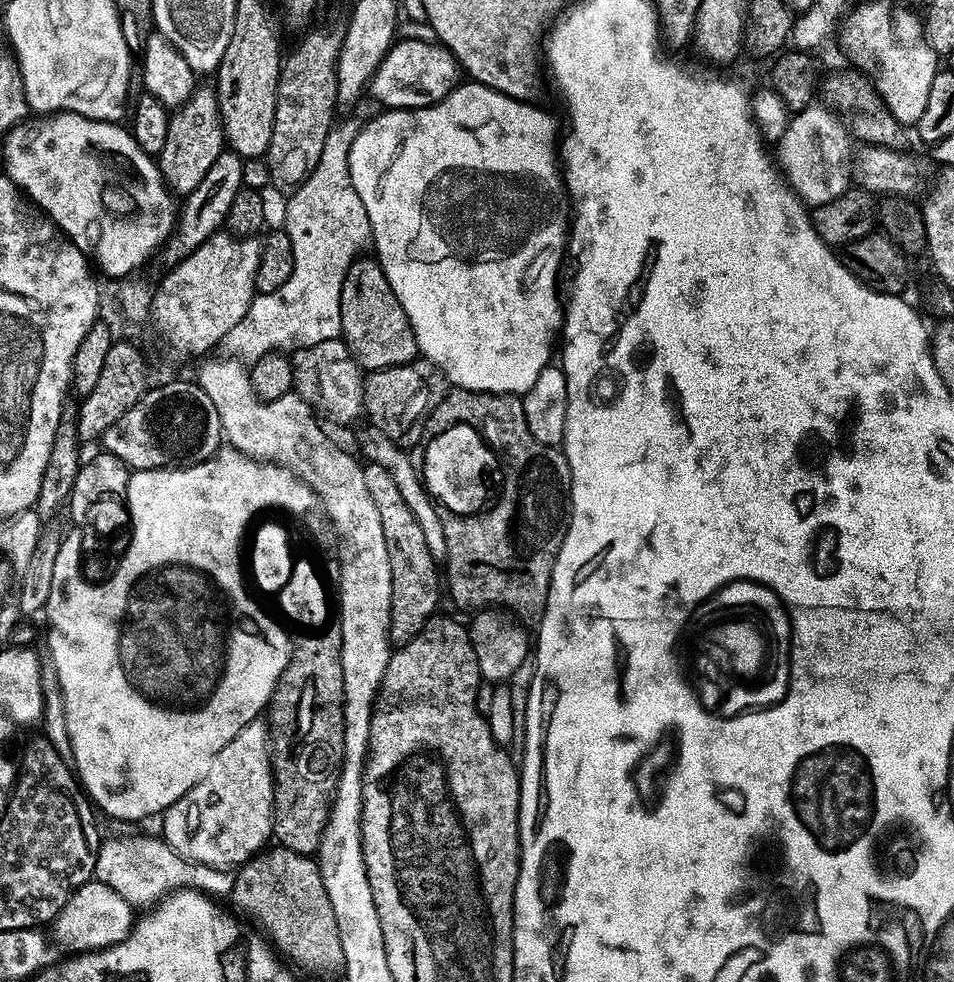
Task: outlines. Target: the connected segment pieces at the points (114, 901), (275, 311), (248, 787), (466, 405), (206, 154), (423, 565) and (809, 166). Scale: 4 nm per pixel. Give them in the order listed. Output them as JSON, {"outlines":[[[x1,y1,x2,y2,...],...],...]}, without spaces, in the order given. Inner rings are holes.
{"outlines":[[[93,878,72,892,66,906,62,906,62,910,52,921,50,936,61,949,66,948,67,953,96,952,99,948,109,948,125,940,133,923,134,909,126,902,126,898]],[[298,260,288,280,272,293,253,297,250,309,226,334,222,350,229,359,251,366,269,352,299,352,341,337,341,288,353,260]],[[257,718,242,726,218,750,197,784,162,813,163,820,162,839,190,862,232,870,261,851,269,843,274,823,267,723]],[[455,387,447,393,442,403,435,406,424,422,431,435,440,434,460,424,480,426,486,442,498,453,501,465,504,464,506,476,500,500,492,509,489,507,475,515,444,516,448,551,447,591,448,588,452,591,452,600,460,608,480,610,485,606,499,606,511,610,517,621,539,621,550,594,556,556,550,548,532,548,528,556,516,560,508,540,512,530,524,528,524,524,511,527,508,520,524,520,524,516,528,516,528,520,536,520,536,512,540,512,540,500,560,500,560,512,556,512,556,516,567,513,572,493,569,462,561,449,538,443,530,433,524,402,520,396]],[[197,87,192,96,169,115,166,130,166,146,162,146,158,163,165,184,177,197,190,195,202,178,209,173,210,166,225,151,224,123,216,101,215,87]],[[368,462,363,465,366,478,366,490,370,490,370,498,374,498,374,506,378,506,378,514,382,518,382,534,386,534,386,546,390,550,390,570,392,571,392,609,390,610,390,626,388,639,393,645,409,644,409,642,428,625,428,621,437,615,436,603,442,592,442,576,436,573,438,562,430,554,426,546,426,538,410,514,410,506,402,499,402,493,394,484,394,478,377,464]],[[813,102,806,110,795,113,788,121,786,132,776,142,776,160,785,180,807,207,815,208,844,194,850,186,848,165,854,143,849,127,832,108]]]}

